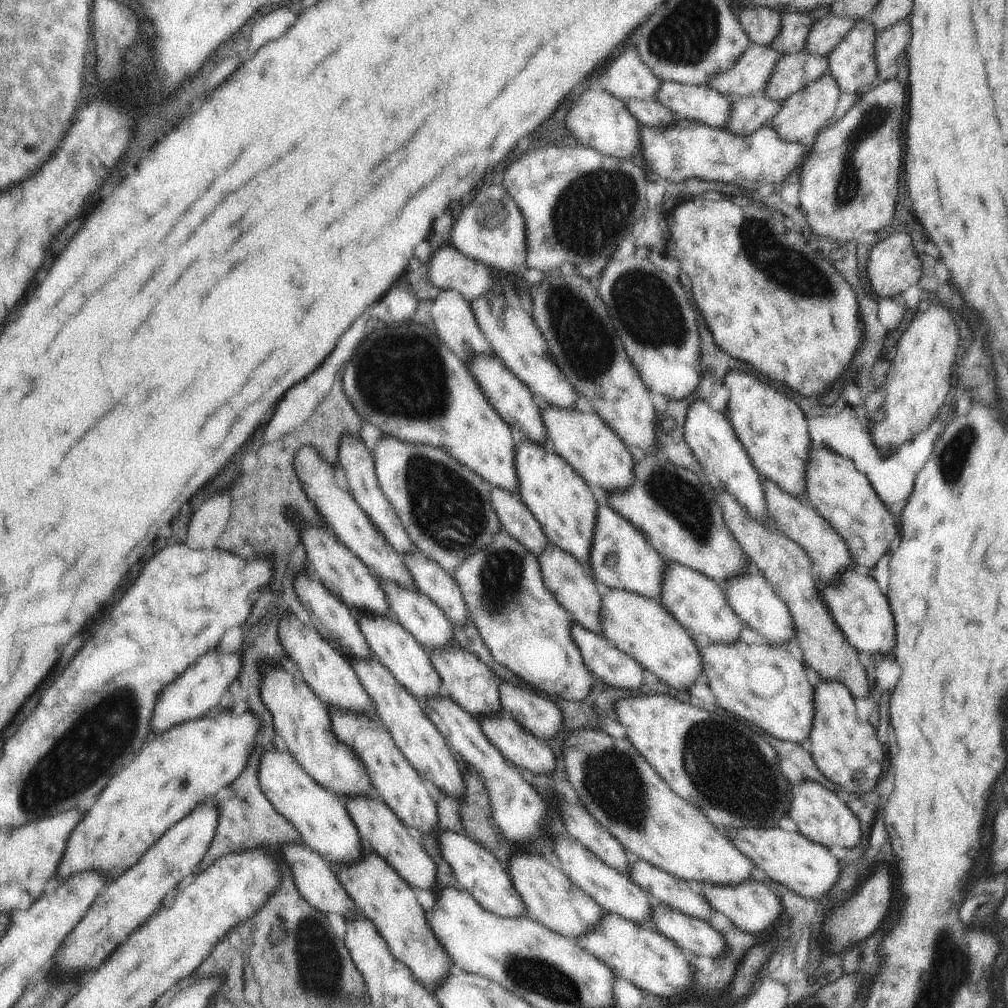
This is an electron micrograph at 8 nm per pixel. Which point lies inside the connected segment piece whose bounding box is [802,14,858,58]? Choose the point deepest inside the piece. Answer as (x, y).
(827, 33)

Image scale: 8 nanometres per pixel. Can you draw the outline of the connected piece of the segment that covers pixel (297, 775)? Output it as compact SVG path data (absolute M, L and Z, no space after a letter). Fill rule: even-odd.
M278 744L270 746L258 764L258 784L260 792L274 810L281 814L298 829L303 843L311 850L321 854L332 865L356 864L362 860L362 842L358 830L348 816L341 800L332 794L328 788L318 784L292 754Z

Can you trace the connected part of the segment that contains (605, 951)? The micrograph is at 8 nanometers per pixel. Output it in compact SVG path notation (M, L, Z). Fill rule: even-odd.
M606 912L596 928L575 941L582 950L604 962L615 975L660 998L686 996L694 984L692 964L676 943L652 928L651 923L635 924L614 912Z

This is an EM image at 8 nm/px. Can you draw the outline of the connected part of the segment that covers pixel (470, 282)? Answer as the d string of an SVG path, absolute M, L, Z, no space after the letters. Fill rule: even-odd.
M440 248L430 264L428 280L440 290L455 290L464 300L473 301L496 286L500 280L490 268L478 260L464 256L456 248Z

